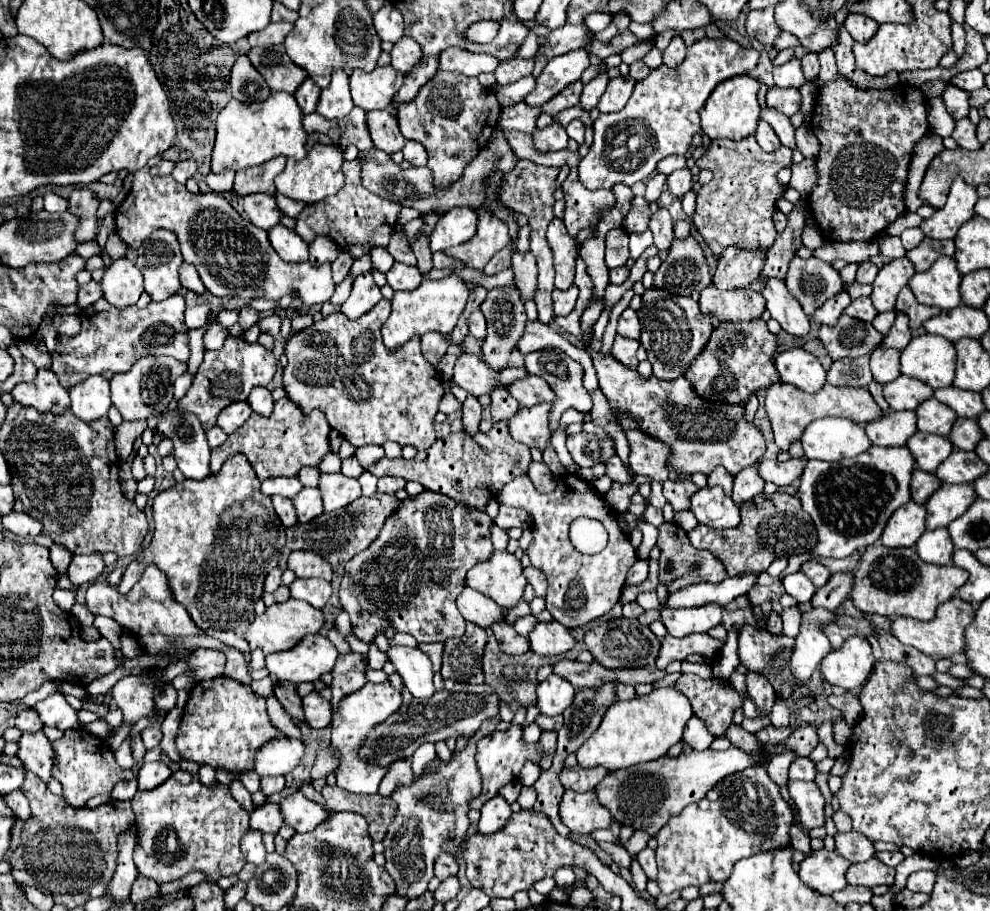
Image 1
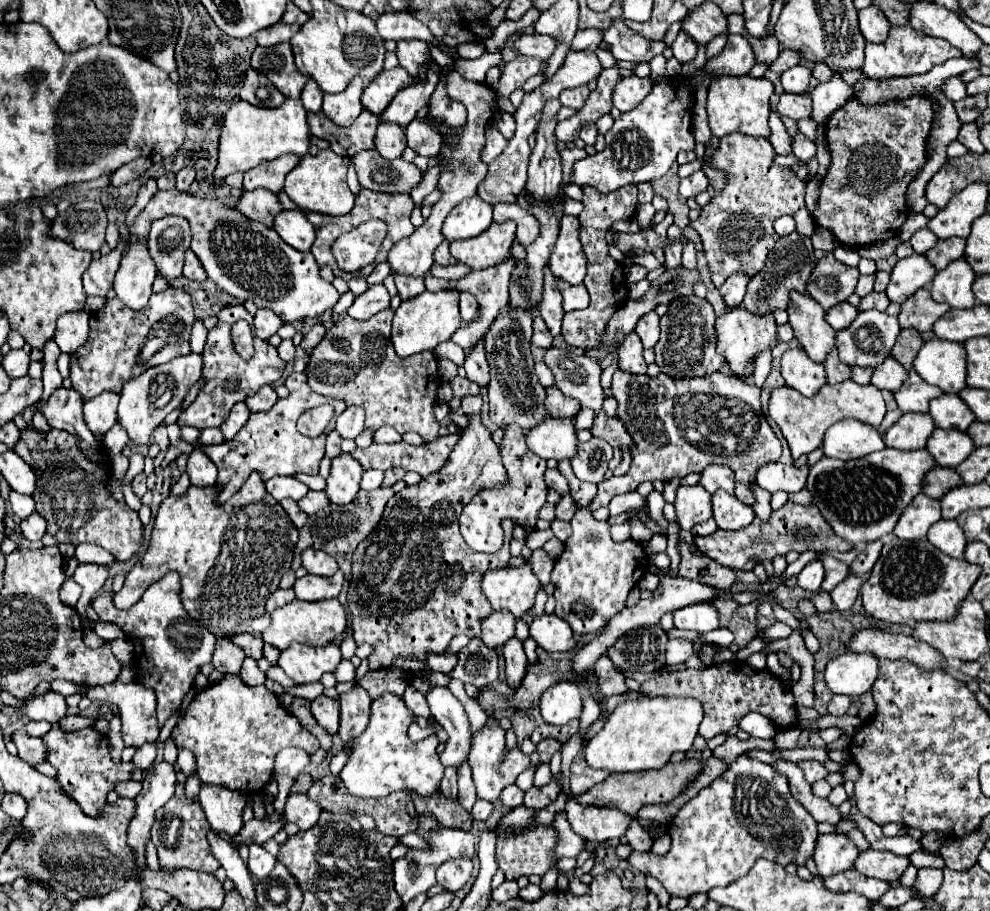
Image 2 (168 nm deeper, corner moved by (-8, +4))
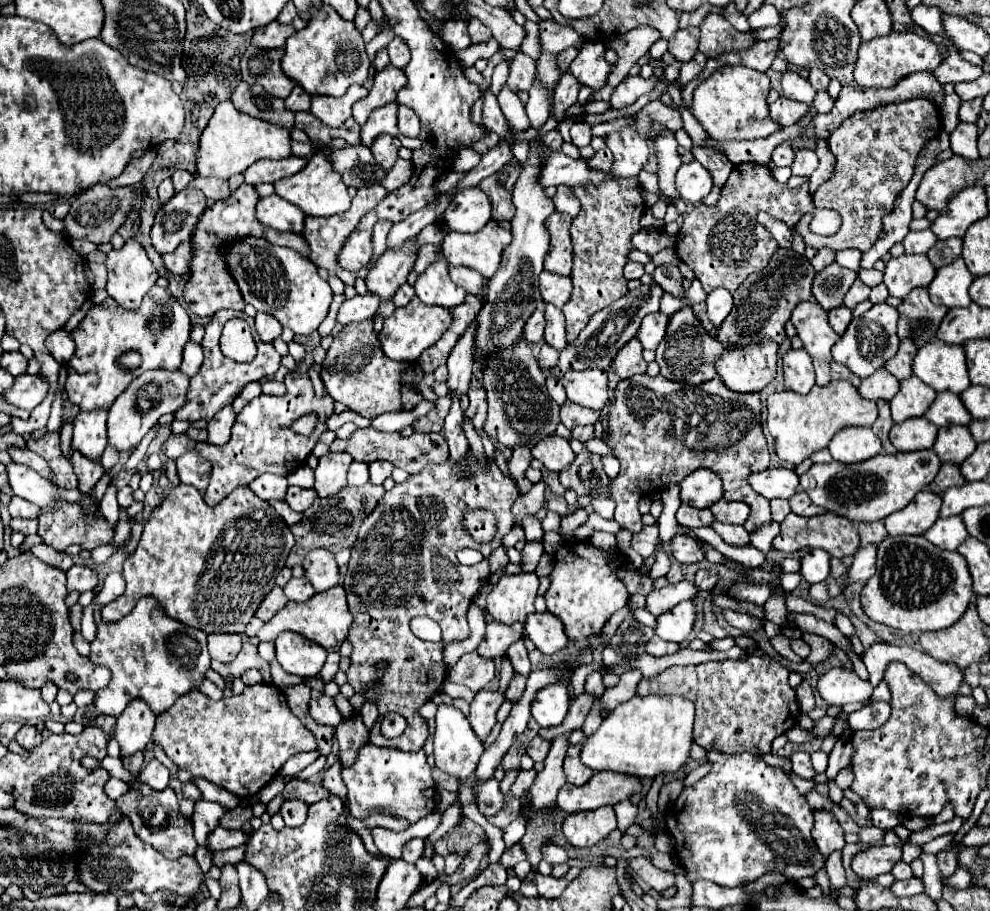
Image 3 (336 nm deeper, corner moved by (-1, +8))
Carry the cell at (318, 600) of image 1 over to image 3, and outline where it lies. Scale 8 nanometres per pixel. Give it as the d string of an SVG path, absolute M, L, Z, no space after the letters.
M305 576L303 578L291 578L283 590L285 590L287 600L293 600L293 602L305 602L315 594L313 586L309 584L309 580Z

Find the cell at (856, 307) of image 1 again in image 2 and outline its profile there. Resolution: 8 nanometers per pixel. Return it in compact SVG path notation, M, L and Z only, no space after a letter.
M870 292L868 296L864 296L860 300L858 308L860 310L872 310L872 308L876 308L876 310L884 312L888 308L888 304L890 304L890 300L888 300L888 296L884 292Z

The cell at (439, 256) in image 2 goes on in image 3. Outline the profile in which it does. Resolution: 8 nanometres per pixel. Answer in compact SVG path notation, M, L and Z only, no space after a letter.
M425 244L425 246L419 248L419 254L417 254L417 260L415 260L415 266L413 266L413 270L417 274L425 272L425 268L435 260L435 250L437 250L435 244Z

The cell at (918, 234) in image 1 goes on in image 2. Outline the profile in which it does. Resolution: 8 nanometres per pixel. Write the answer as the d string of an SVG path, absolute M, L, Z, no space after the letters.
M920 228L910 238L910 244L912 244L912 248L914 248L916 254L926 254L936 244L936 240L938 240L936 234L932 234L928 228Z

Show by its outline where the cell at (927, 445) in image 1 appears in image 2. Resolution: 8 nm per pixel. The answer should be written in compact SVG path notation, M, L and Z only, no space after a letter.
M936 428L926 442L926 450L934 456L938 466L956 468L970 456L970 452L974 450L974 442L966 432L954 428L952 430Z

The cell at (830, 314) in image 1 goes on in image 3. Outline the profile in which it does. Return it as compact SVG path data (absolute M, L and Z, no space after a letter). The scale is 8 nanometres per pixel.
M839 306L839 308L835 308L835 310L829 312L829 324L831 324L831 328L841 336L841 334L845 332L845 328L849 326L851 316L853 316L853 314L851 314L845 306Z

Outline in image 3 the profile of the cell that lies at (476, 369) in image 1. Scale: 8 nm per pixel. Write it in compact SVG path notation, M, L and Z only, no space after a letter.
M547 376L547 390L549 390L549 394L551 394L557 402L561 402L561 404L565 404L565 402L567 402L565 388L563 388L563 384L561 384L557 378Z

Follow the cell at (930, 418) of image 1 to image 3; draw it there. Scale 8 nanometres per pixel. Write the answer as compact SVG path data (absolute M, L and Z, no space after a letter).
M939 392L935 402L931 404L929 412L925 412L927 420L931 420L935 426L953 426L963 424L967 426L973 418L969 416L969 410L963 406L961 398L953 392Z

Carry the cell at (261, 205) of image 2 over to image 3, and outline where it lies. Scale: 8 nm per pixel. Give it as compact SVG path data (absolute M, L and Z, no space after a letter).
M243 184L235 192L231 192L229 198L211 202L207 210L203 212L199 224L195 226L195 232L191 236L193 242L193 258L189 262L189 278L183 288L183 300L187 302L189 310L201 318L211 318L215 312L223 308L233 308L233 310L243 310L245 300L241 296L241 290L237 282L233 280L227 260L225 260L225 248L233 246L235 242L243 238L265 238L269 244L285 246L301 256L309 258L309 246L301 234L291 234L291 232L277 232L273 228L265 228L263 224L257 222L255 218L255 204L259 200L259 194L255 192L253 186Z

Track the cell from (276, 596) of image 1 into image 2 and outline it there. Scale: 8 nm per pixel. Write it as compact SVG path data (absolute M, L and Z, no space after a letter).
M278 588L278 590L268 598L268 602L266 602L266 610L272 612L274 608L280 608L280 606L292 602L294 598L296 598L296 596L294 596L294 590L292 590L292 588L290 588L290 590L282 590L282 588Z

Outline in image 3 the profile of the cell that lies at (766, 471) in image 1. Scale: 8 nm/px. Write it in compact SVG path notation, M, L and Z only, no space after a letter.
M787 468L763 470L749 476L749 486L767 500L791 498L799 490L799 476Z

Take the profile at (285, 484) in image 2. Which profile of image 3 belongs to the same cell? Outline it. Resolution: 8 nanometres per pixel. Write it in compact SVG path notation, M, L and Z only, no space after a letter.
M261 474L257 480L249 484L249 490L261 498L261 500L283 500L287 492L287 478L285 476L273 476L273 474Z

